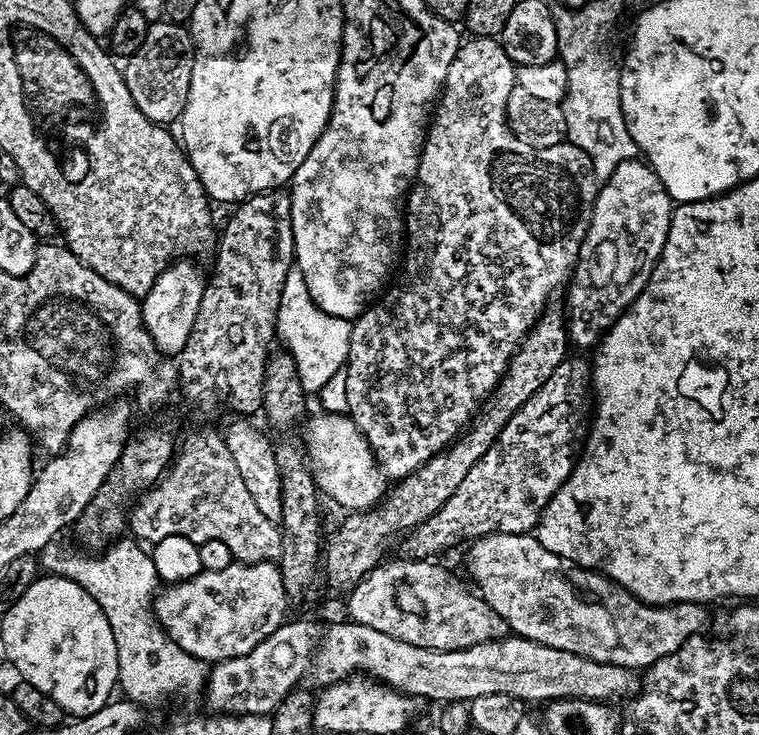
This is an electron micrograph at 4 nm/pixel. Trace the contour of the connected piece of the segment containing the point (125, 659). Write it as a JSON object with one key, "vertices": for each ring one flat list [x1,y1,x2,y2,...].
{"vertices":[[117,539,99,554,59,548,59,543,53,542,39,553,40,567,45,573,78,582,106,614,118,650,118,688,127,699,145,702,172,696,183,688,188,692,199,688,201,691,208,678,209,665,186,654,178,642,164,633,156,620,154,597,158,592,158,577,152,557,145,549,144,552,140,549,143,547,139,543,124,539]]}

